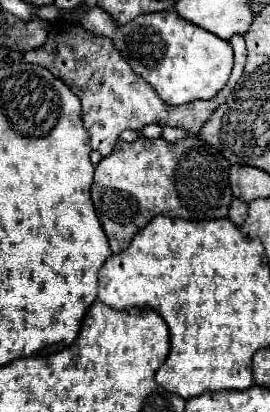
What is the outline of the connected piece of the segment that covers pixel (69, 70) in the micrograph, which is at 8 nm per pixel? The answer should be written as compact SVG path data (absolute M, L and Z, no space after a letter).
M65 19L53 23L45 45L41 45L39 49L21 53L21 61L47 67L55 77L63 79L69 85L69 89L81 99L83 125L91 137L91 147L97 149L103 157L107 157L113 151L113 147L119 143L119 135L123 131L127 129L139 131L149 123L157 123L161 127L179 125L189 133L197 133L201 125L207 121L207 117L213 113L213 109L227 99L237 79L243 75L245 55L247 55L245 39L241 35L235 35L229 43L235 51L235 67L225 87L213 99L207 99L207 101L199 99L187 105L167 105L165 101L161 101L161 97L147 85L147 81L143 81L143 77L139 77L127 65L127 61L123 61L123 57L107 37L97 37L91 31L83 29L81 25L69 23Z

